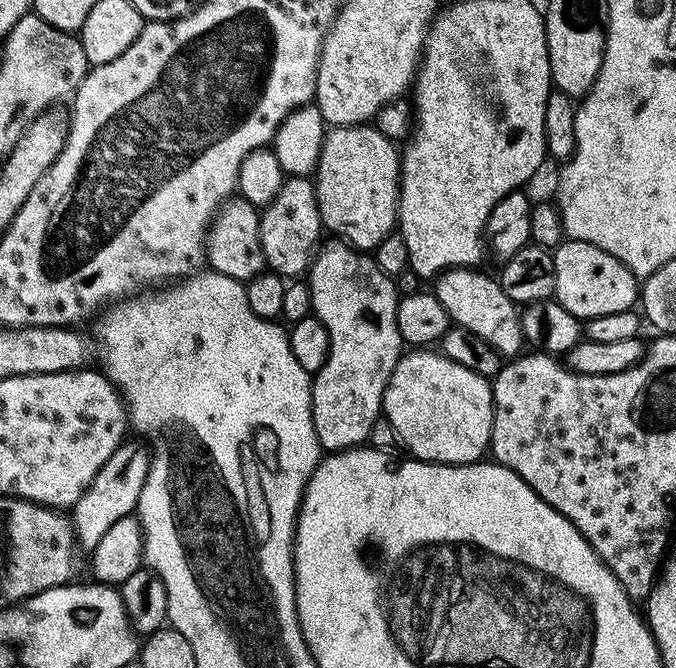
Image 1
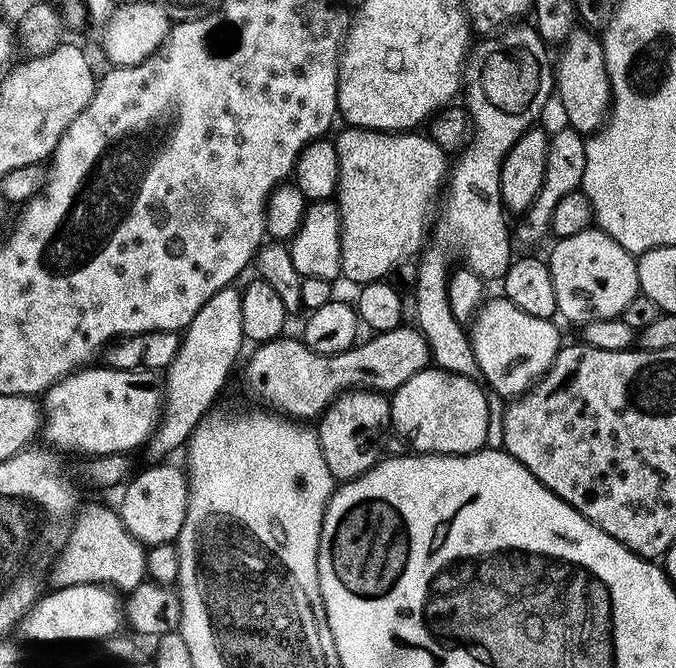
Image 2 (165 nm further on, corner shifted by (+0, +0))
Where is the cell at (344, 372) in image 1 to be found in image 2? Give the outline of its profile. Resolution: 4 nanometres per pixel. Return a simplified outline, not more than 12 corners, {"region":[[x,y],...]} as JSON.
{"region":[[358,388],[315,425],[333,481],[353,480],[382,456],[391,401]]}

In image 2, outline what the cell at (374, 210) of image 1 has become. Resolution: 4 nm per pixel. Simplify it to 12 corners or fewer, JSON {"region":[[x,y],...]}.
{"region":[[345,127],[340,271],[387,277],[430,236],[449,157]]}

